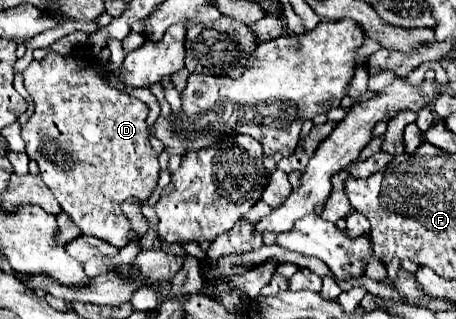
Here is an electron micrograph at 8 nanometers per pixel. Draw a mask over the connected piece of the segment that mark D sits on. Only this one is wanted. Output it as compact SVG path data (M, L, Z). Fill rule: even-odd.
M87 44L75 48L71 54L49 52L43 60L33 60L25 70L25 90L33 98L35 110L27 124L21 128L25 138L25 152L31 160L37 162L43 182L55 194L61 208L71 216L71 220L81 228L85 236L101 238L117 248L123 248L131 242L131 222L121 212L123 198L135 196L139 204L151 196L159 180L159 160L149 144L149 126L147 116L151 108L111 86L105 74L95 72L89 64Z

